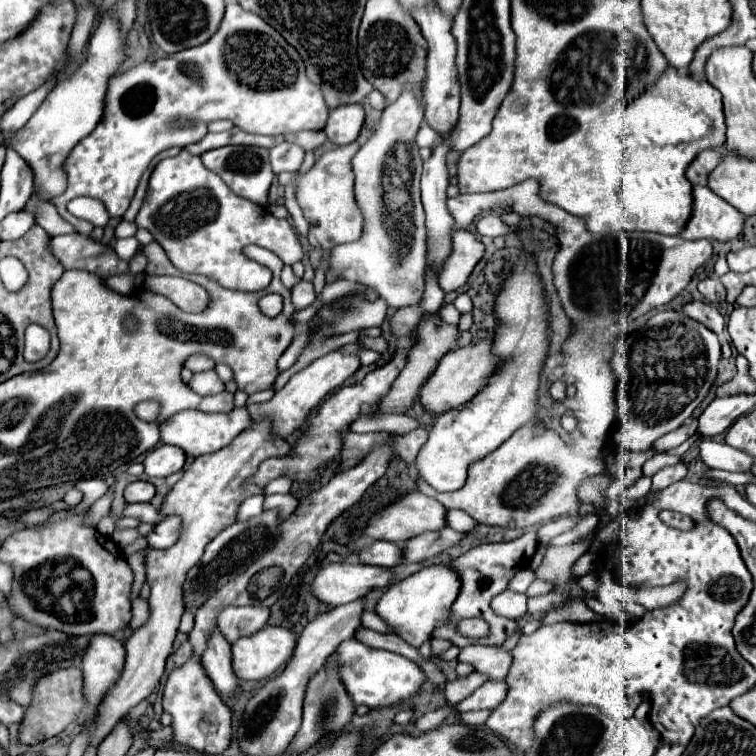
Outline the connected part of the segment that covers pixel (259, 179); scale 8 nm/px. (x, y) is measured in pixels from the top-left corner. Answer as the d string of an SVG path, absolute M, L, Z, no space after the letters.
M227 145L227 147L205 151L201 155L201 159L203 159L203 165L207 169L211 169L213 173L217 173L229 185L231 191L237 191L237 195L241 195L261 207L269 205L269 187L273 181L273 171L271 171L271 163L269 163L269 149Z

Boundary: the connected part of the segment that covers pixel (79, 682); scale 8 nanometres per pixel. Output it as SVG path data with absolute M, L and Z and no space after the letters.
M79 667L59 669L37 681L33 689L33 701L25 711L25 719L19 729L19 739L25 745L37 745L49 737L59 735L71 721L75 721L83 709L83 671Z

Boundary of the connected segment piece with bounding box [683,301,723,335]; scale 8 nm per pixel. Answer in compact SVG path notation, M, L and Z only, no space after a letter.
M693 301L693 303L687 303L683 307L683 311L691 319L697 319L701 325L709 327L709 331L715 331L717 335L723 333L723 315L719 313L719 309L715 305L701 303L701 301Z

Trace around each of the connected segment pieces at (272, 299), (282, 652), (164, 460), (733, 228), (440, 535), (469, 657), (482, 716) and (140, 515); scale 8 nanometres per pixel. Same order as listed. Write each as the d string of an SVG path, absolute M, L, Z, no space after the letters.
M278 294L263 295L263 297L259 299L259 309L261 309L261 313L267 315L267 317L275 317L275 315L278 315L282 311L282 308L282 298Z
M265 625L261 631L233 643L233 671L243 681L269 679L293 657L295 643L293 631Z
M157 445L151 449L143 461L145 473L149 477L169 477L181 471L185 465L185 453L175 445Z
M693 187L693 217L685 225L681 237L689 241L711 239L727 243L741 235L745 215L715 195L709 187Z
M451 527L413 537L405 543L405 561L419 563L419 561L437 557L441 551L447 551L449 547L457 545L463 537L465 537L463 533L457 533Z
M469 645L461 649L459 661L471 663L477 671L487 675L489 681L503 681L509 671L511 653L503 651L501 647L487 647L487 645Z
M483 709L483 711L469 711L469 713L459 713L459 719L467 725L483 725L487 721L487 717L491 715L489 709Z
M129 503L129 505L125 505L123 515L125 517L135 517L135 519L151 523L151 525L157 525L161 519L165 519L151 503Z

